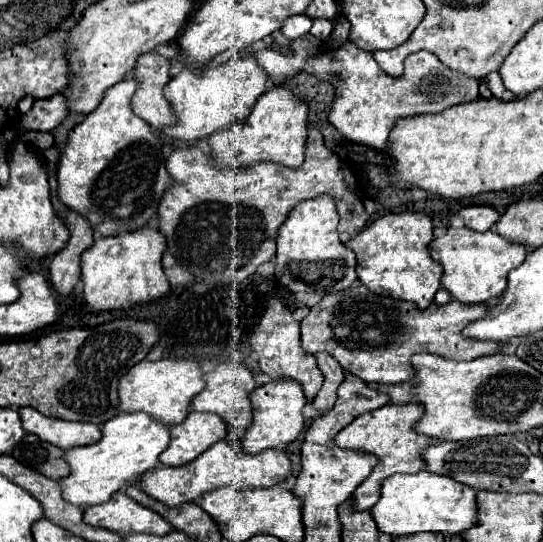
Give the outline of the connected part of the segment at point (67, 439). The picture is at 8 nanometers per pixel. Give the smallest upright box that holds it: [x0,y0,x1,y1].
[19,408,101,450]

